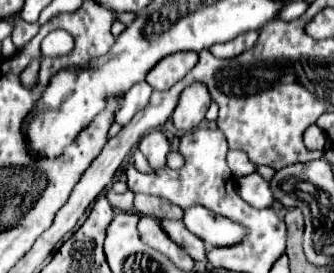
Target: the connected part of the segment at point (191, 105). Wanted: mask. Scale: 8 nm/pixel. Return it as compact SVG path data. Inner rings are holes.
M195 83L183 89L179 103L173 113L173 123L179 131L189 131L205 119L205 113L211 105L211 95L207 93L207 85Z

